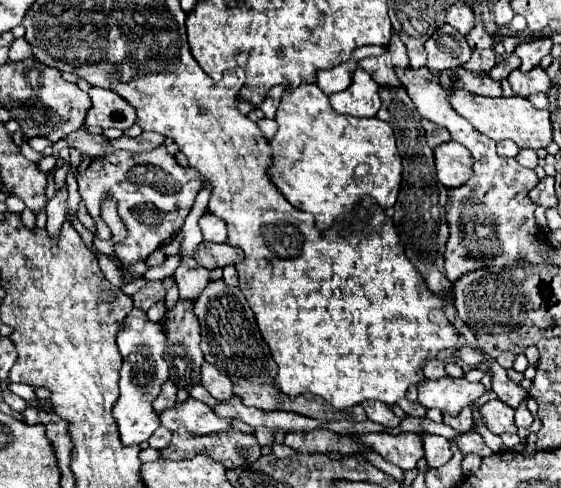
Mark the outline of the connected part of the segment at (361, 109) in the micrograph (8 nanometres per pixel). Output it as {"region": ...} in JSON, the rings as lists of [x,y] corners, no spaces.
{"region":[[[365,69],[355,71],[351,87],[341,93],[329,95],[331,105],[337,113],[355,115],[355,117],[375,117],[381,101],[379,101],[379,85],[371,79]]]}

